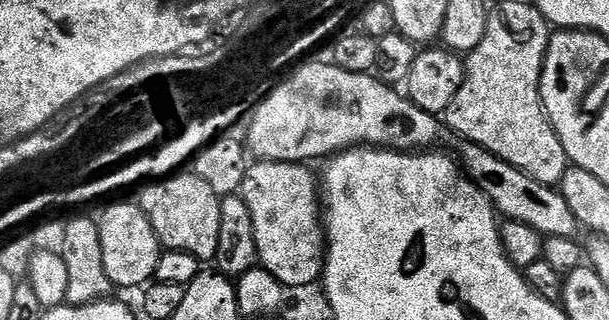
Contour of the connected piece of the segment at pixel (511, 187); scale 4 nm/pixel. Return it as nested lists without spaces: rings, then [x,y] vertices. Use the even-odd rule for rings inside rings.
[[[471,141],[464,149],[461,163],[467,174],[477,180],[479,187],[490,196],[491,202],[507,219],[525,221],[542,231],[544,236],[575,237],[580,234],[578,231],[579,227],[581,228],[581,220],[569,207],[569,201],[565,199],[558,186],[545,183],[528,171],[514,167],[508,159],[496,155],[490,147],[479,141]]]

